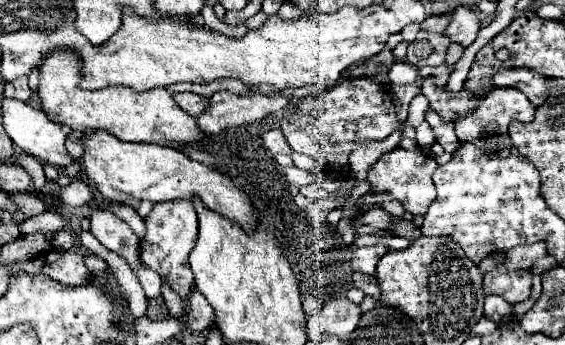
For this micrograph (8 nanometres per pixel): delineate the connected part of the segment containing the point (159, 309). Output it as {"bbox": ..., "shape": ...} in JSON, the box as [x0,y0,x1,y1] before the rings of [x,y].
{"bbox":[146,298,168,320],"shape":[[[154,298],[154,300],[148,300],[148,314],[146,314],[150,320],[162,320],[168,316],[168,310],[166,310],[166,304],[162,298]]]}

